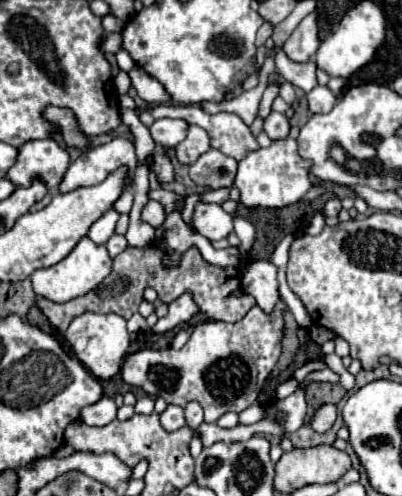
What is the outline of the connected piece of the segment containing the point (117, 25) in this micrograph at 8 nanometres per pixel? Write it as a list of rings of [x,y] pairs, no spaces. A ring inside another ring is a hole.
[[[107,14],[107,16],[103,18],[103,28],[105,28],[105,32],[121,32],[123,26],[125,26],[125,22],[119,20],[119,18],[115,18],[113,14]]]

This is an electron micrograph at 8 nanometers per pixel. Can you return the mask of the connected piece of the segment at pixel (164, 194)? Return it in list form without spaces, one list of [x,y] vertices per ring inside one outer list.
[[[159,188],[159,190],[155,190],[155,192],[149,192],[149,196],[151,196],[153,200],[157,200],[157,202],[163,204],[165,214],[171,214],[171,212],[175,212],[175,210],[181,210],[181,204],[185,202],[185,196],[175,194],[175,192],[169,192],[169,190],[163,190],[163,188]]]

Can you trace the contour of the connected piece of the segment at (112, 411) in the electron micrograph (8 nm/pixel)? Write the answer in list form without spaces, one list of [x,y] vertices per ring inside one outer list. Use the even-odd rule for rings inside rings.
[[[103,396],[99,402],[81,410],[81,420],[87,426],[107,426],[115,418],[117,418],[117,404],[109,396]]]

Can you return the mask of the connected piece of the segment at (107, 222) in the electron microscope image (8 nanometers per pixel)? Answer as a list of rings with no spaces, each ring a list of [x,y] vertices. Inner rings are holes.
[[[109,210],[105,216],[101,216],[89,230],[89,238],[97,244],[107,244],[107,240],[115,234],[115,224],[119,220],[119,212],[117,210]]]

